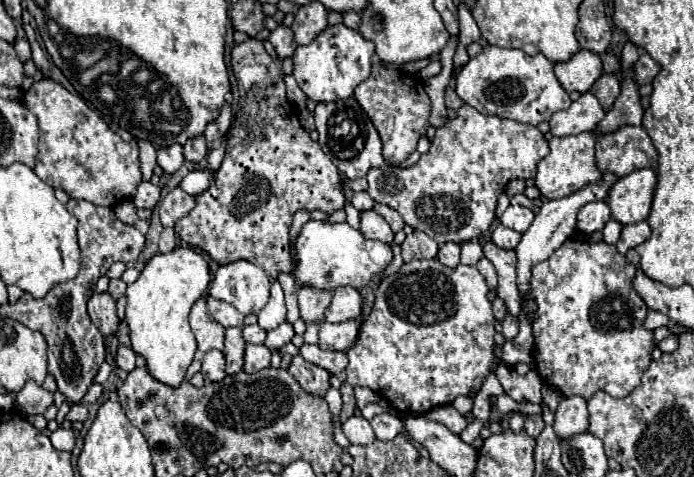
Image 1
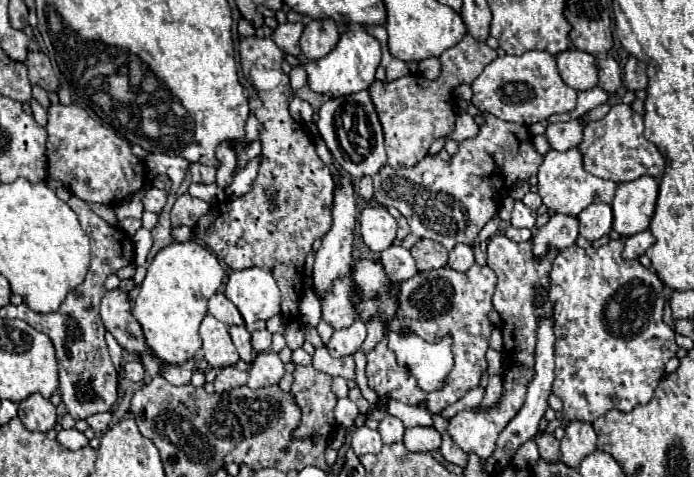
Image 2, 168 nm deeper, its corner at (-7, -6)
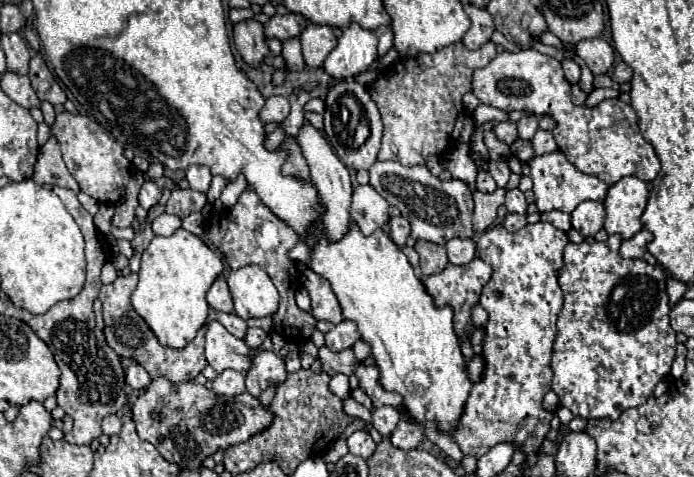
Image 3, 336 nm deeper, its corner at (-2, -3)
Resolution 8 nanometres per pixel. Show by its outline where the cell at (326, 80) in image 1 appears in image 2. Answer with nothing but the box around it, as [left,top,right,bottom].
[306,27,380,97]

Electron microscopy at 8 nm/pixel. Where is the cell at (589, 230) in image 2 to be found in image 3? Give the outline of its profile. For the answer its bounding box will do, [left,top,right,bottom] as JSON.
[571,202,605,238]

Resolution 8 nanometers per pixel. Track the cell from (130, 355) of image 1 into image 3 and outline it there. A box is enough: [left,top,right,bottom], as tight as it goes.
[125,362,151,390]

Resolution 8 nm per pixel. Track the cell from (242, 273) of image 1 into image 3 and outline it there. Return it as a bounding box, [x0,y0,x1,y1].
[227,264,279,320]

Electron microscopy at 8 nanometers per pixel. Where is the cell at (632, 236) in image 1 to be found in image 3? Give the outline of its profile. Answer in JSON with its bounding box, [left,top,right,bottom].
[621,228,653,258]

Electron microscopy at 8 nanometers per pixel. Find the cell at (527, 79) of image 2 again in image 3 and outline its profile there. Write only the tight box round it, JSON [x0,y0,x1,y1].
[473,48,661,186]

